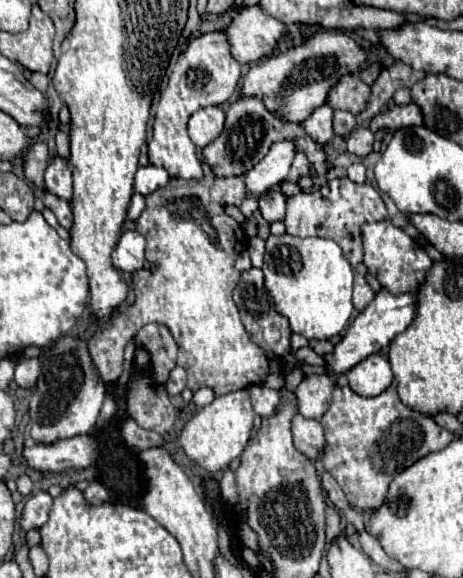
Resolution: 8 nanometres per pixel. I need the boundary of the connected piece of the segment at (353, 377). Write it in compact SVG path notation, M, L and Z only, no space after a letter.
M371 354L359 364L355 364L347 372L347 378L355 394L377 396L393 382L393 372L387 358L383 358L381 354Z

